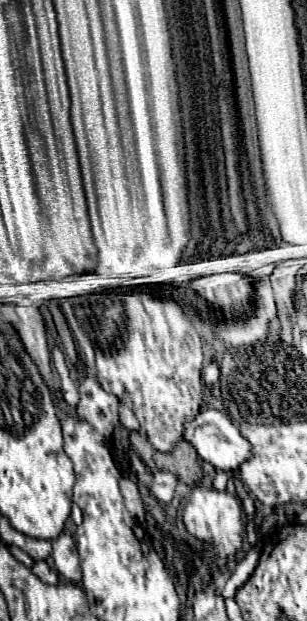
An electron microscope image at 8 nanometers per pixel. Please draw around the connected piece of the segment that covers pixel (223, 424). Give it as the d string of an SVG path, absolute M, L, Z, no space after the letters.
M217 409L201 411L185 427L185 439L197 449L197 453L203 461L211 463L215 469L221 469L221 471L235 471L235 469L241 467L241 463L245 463L253 457L251 443L241 435L239 427L231 421L231 417L223 411L217 411Z

